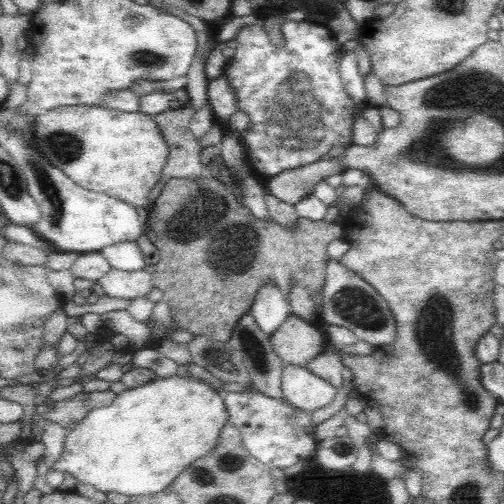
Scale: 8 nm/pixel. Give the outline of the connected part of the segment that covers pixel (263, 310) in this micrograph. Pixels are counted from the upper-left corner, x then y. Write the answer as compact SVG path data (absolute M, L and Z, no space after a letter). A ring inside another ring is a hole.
M266 282L262 288L258 288L250 313L258 327L268 336L274 335L274 332L291 314L287 298L271 282Z

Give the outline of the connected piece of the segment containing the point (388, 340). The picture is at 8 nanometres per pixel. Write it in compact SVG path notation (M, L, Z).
M338 259L327 261L325 284L323 286L323 307L320 319L328 325L348 328L360 340L364 340L376 348L392 344L398 334L396 321L388 301L362 279L356 272L344 267Z

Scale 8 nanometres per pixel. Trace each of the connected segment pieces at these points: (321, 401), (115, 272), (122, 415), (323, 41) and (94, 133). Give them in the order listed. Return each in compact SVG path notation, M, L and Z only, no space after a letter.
M284 365L282 395L294 408L312 412L330 404L336 396L336 387L300 365Z
M111 268L97 281L100 293L110 298L133 298L146 297L154 288L153 274L142 270L132 272Z
M181 371L167 378L156 377L146 384L117 394L112 404L88 412L66 434L64 452L52 467L74 475L76 482L91 484L105 494L110 491L130 497L156 494L164 490L189 464L214 449L220 430L226 423L228 411L224 399L210 383L186 376Z
M286 19L281 26L281 32L285 39L286 44L283 48L277 48L272 45L268 33L260 25L246 25L239 29L235 39L238 43L236 46L236 54L232 56L224 67L223 76L226 77L228 85L236 91L236 107L241 112L246 113L250 118L249 128L246 131L240 133L243 145L245 146L245 152L247 153L248 161L252 168L266 178L276 176L284 170L292 170L295 168L300 168L306 166L306 164L312 164L316 160L322 158L326 155L332 146L336 144L347 144L351 145L353 143L353 121L355 118L355 108L352 104L352 99L344 90L343 78L340 73L340 66L342 58L345 56L346 50L343 48L342 44L332 42L332 30L327 24L317 25L311 22L304 21L294 21L292 19Z
M72 105L52 108L37 116L34 145L42 151L48 162L68 174L76 184L109 196L128 201L128 204L144 207L152 189L161 180L170 149L162 131L152 116L142 112L121 112L103 106Z

